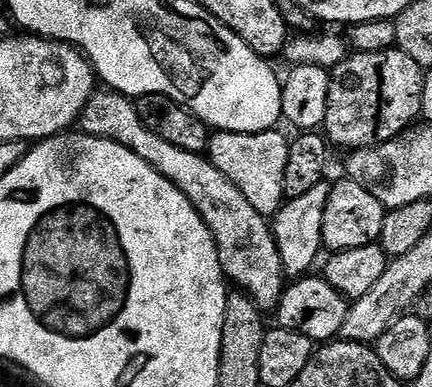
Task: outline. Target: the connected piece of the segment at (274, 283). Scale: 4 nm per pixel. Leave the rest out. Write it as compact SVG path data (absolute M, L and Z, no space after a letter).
M112 91L94 92L81 113L80 132L92 137L106 137L127 151L135 151L143 163L155 167L159 175L166 177L199 211L203 223L211 231L215 239L215 247L219 251L219 263L225 272L226 282L233 281L240 292L246 293L263 311L276 310L279 299L285 293L287 278L283 271L283 261L279 259L279 249L273 238L270 222L243 196L243 191L215 167L205 153L183 151L183 147L175 147L175 143L167 143L163 135L155 135L146 127L145 120L139 115L136 104L122 93Z

